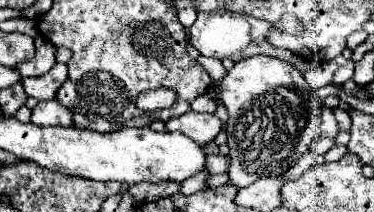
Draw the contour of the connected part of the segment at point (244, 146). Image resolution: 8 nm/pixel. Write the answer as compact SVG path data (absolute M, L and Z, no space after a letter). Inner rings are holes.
M253 56L237 62L221 80L219 100L229 114L225 124L231 158L227 174L237 188L263 176L283 176L319 134L317 100L313 100L305 78L277 58Z

